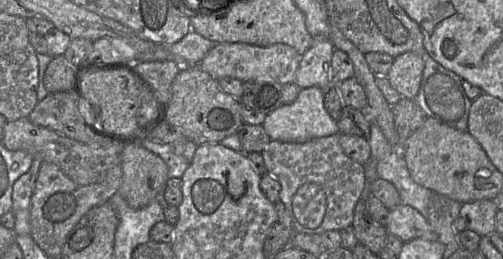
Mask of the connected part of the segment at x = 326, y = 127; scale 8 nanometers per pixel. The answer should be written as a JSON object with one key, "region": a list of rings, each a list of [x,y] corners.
{"region":[[[309,87],[300,90],[296,100],[288,105],[267,114],[262,124],[264,130],[273,141],[306,142],[311,139],[326,137],[339,133],[337,121],[334,120],[324,106],[325,89]]]}

